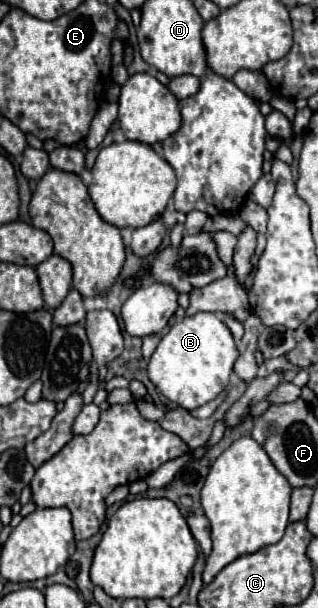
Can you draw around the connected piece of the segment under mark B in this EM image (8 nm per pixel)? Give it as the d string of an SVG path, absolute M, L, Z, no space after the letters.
M195 313L175 323L169 333L163 335L149 359L147 373L151 383L169 401L193 411L213 401L229 385L229 377L237 357L239 351L227 325L215 313Z

